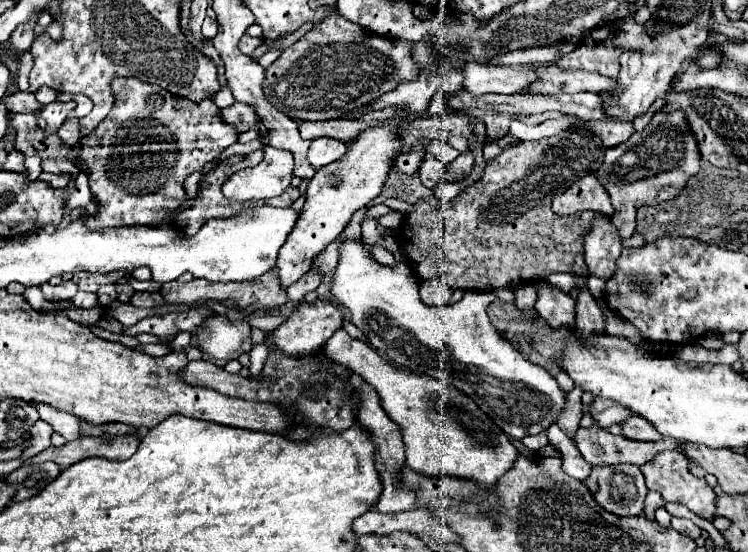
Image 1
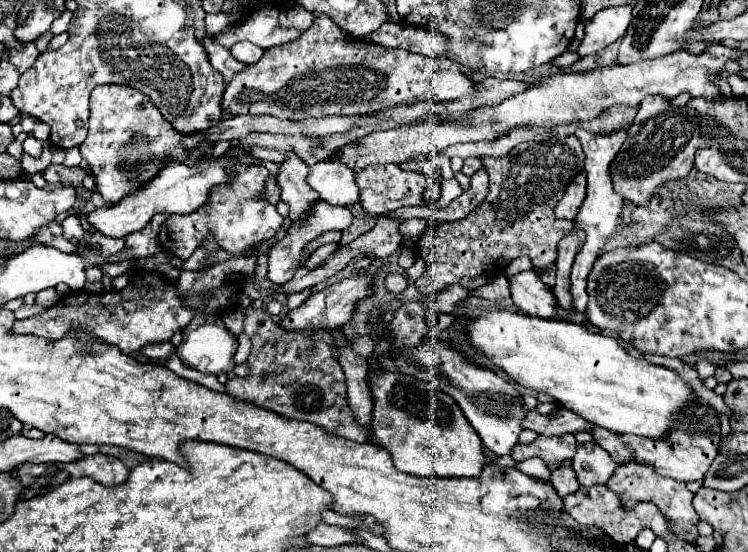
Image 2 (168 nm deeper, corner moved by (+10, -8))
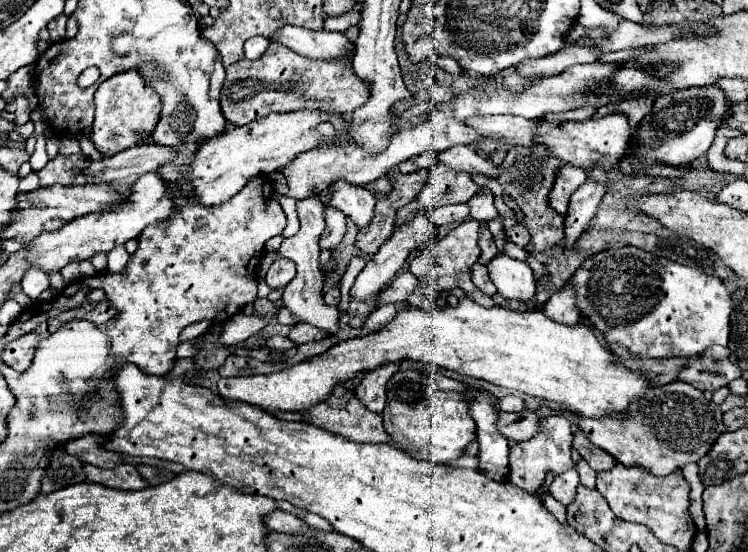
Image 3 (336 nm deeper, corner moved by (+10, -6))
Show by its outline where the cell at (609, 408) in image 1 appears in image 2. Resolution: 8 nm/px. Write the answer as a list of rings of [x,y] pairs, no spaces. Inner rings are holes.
[[[557,402],[539,404],[535,410],[527,412],[523,420],[523,428],[531,428],[539,434],[561,436],[561,434],[577,434],[577,432],[593,432],[593,424],[585,422],[579,414],[565,410],[565,406]]]

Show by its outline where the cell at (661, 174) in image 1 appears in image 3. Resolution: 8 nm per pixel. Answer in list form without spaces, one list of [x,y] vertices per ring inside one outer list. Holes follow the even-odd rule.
[[[719,84],[685,88],[673,94],[657,94],[653,110],[641,120],[637,128],[637,140],[633,142],[631,156],[621,162],[621,172],[629,176],[635,164],[665,162],[673,166],[687,166],[699,160],[711,148],[715,130],[721,126],[731,106],[731,98],[725,94],[723,88],[719,88]]]

